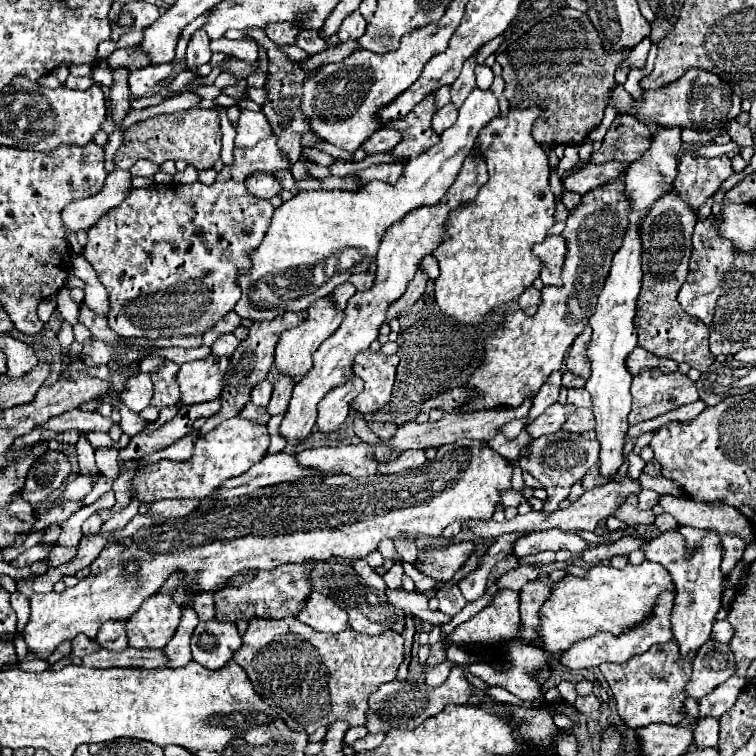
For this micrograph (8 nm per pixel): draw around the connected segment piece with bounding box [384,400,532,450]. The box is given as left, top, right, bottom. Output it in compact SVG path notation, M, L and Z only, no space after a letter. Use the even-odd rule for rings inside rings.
M524 400L524 404L518 406L518 408L496 408L496 410L468 412L468 414L456 414L456 412L448 414L448 412L444 412L444 416L438 422L426 422L426 424L410 422L410 424L400 426L398 432L396 432L396 436L392 440L384 440L384 444L386 446L392 446L392 448L400 448L400 450L408 450L408 448L440 448L440 446L450 444L450 442L456 442L460 438L468 438L468 440L490 440L490 438L494 438L496 432L502 432L508 440L516 440L518 434L530 422L528 416L526 416L530 404L532 404L532 400ZM514 418L520 418L520 420L514 420Z

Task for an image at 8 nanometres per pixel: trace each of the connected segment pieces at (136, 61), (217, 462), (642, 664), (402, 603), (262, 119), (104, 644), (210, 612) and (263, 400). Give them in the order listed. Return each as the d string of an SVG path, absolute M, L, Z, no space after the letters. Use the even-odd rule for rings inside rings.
M124 48L124 50L114 50L112 54L106 56L106 64L110 70L114 68L126 68L128 72L136 70L136 68L142 68L142 66L148 66L150 60L142 54L142 50L136 50L134 48Z
M230 418L218 428L208 432L204 438L198 438L194 444L194 456L186 462L160 460L152 466L140 468L132 482L134 494L138 494L142 504L154 504L158 500L172 498L206 498L210 496L224 480L234 478L258 464L270 444L270 434L266 424L252 422L246 418Z
M672 638L668 644L652 646L648 652L634 656L624 664L602 664L600 672L610 684L622 722L628 728L644 728L652 722L672 726L680 724L686 718L684 700L688 698L688 694L684 692L684 688L688 676L692 674L694 656L696 652L692 652L688 660L680 660L680 648L676 648L676 638Z
M386 590L386 596L390 600L390 604L394 604L400 610L410 610L416 618L430 622L434 626L442 626L446 622L450 622L452 618L438 612L438 610L430 610L428 608L428 598L426 594L420 592L406 592L406 590Z
M240 110L240 118L234 124L234 128L236 128L234 143L238 148L250 148L272 134L266 116L262 112L250 112L250 110Z
M108 622L102 624L98 636L94 638L100 648L106 648L110 652L120 652L128 646L128 636L124 632L126 622Z
M204 592L190 602L190 606L196 610L200 622L208 622L214 618L214 600L212 598L214 598L212 592Z
M262 380L260 384L256 384L256 388L252 390L252 402L256 406L266 406L268 400L272 396L272 382L268 380Z

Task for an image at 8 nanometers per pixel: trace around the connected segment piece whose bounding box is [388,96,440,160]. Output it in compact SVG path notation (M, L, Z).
M428 96L408 116L400 120L392 120L392 124L388 124L390 128L396 128L404 134L402 142L392 150L396 158L412 160L440 140L438 134L432 132L432 126L430 126L434 112L436 112L434 96Z

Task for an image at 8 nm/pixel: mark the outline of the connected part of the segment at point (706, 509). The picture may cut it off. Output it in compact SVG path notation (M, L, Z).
M662 496L660 506L664 512L672 514L678 524L694 526L694 528L706 528L714 530L718 534L722 532L734 532L740 534L748 544L754 540L754 528L752 524L732 506L710 506L710 504L698 504L690 498L676 498L676 496Z

